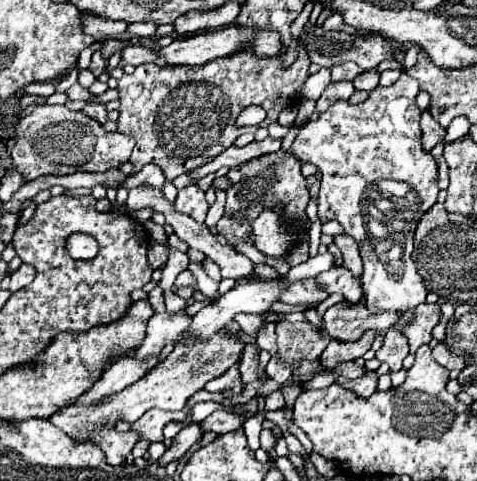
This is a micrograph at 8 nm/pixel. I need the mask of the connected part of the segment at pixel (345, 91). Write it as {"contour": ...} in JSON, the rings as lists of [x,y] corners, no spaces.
{"contour":[[[335,81],[335,83],[329,83],[327,89],[323,91],[323,95],[317,99],[317,107],[315,111],[317,113],[325,113],[329,105],[333,105],[337,99],[349,99],[353,95],[355,87],[351,81]]]}

